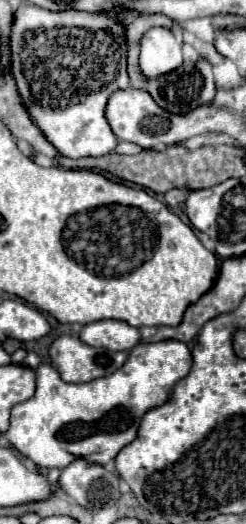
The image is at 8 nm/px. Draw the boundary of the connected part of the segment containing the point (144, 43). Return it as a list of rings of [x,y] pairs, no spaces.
[[[153,27],[141,39],[141,55],[139,65],[147,79],[157,79],[179,69],[181,59],[181,43],[177,35],[165,27]]]

